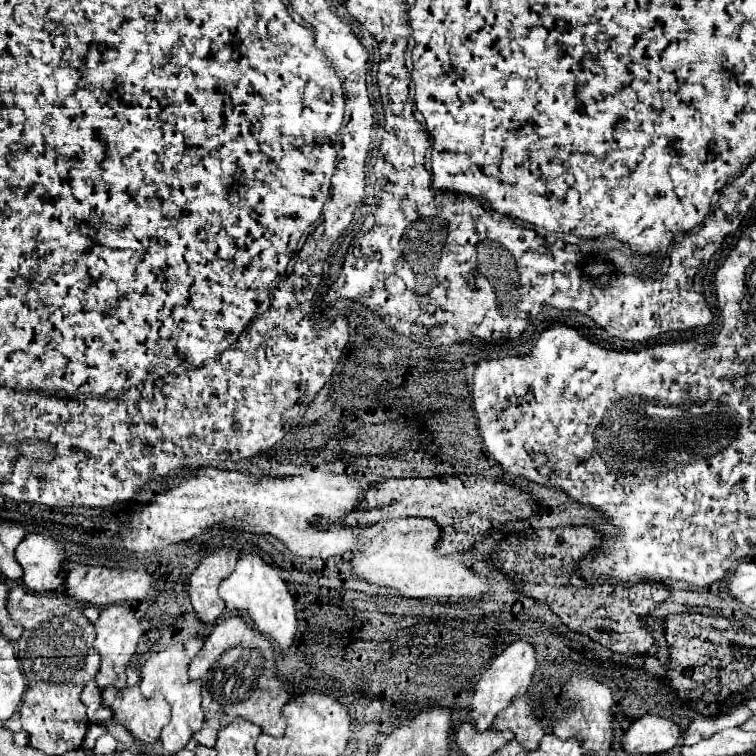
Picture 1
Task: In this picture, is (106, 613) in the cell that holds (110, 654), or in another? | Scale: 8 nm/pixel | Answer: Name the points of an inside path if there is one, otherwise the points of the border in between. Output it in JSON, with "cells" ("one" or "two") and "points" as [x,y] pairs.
{"cells":"one","points":[[118,634]]}

